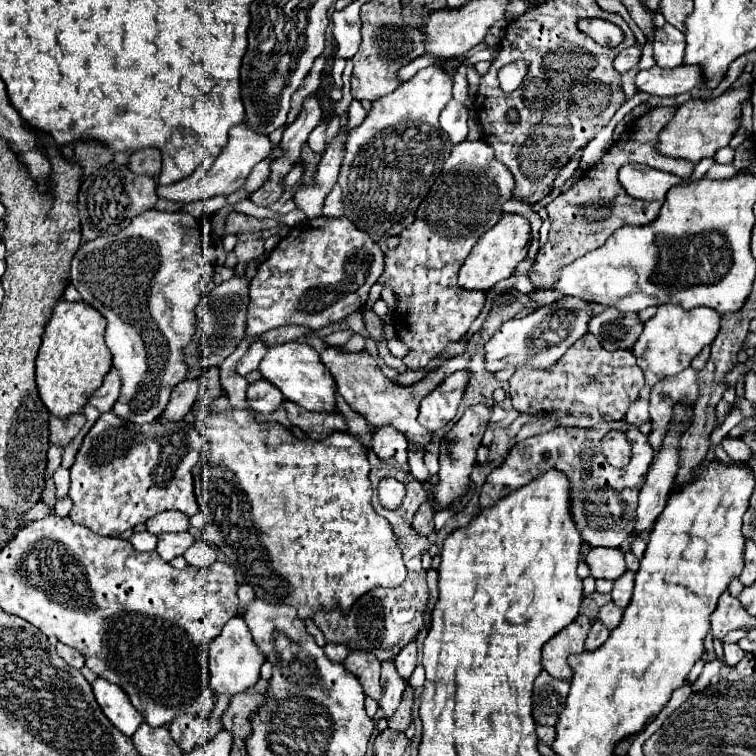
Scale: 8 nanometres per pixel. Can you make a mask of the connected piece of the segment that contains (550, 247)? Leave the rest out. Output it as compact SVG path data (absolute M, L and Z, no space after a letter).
M655 107L651 111L647 111L645 115L633 119L623 135L619 137L619 141L615 141L611 145L611 149L601 157L601 161L587 169L583 173L583 177L569 187L565 193L561 193L559 197L555 197L545 209L551 221L551 229L549 229L549 237L547 243L539 249L535 263L529 271L529 279L533 289L531 291L549 291L555 289L557 283L557 271L569 263L573 263L575 259L583 257L585 253L601 247L619 227L623 225L647 225L651 221L657 219L659 211L657 205L649 205L645 201L637 201L633 197L629 197L619 179L617 179L617 171L625 165L625 163L643 163L647 167L653 169L661 169L661 171L669 171L675 173L679 177L689 177L693 171L693 163L685 161L685 159L671 159L671 157L663 157L657 153L655 149L655 141L659 137L659 131L669 123L669 119L675 115L675 107Z

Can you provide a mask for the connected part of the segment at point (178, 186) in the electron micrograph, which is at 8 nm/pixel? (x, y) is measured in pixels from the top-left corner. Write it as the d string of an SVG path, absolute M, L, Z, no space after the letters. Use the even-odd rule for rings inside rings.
M243 121L229 131L229 141L227 141L225 149L221 151L221 155L215 159L215 163L209 167L209 171L203 171L203 173L195 171L193 175L181 179L177 183L171 183L171 185L165 185L165 187L159 185L157 187L157 197L159 199L169 199L169 201L175 201L175 203L191 203L191 201L207 201L207 199L217 197L217 195L231 195L245 185L245 179L249 177L251 169L259 161L269 157L269 153L271 153L269 137L259 135L257 131L251 131L249 125Z

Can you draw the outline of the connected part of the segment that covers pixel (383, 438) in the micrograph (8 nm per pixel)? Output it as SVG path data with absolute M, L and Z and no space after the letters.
M381 427L373 435L371 451L385 463L397 463L397 465L407 463L407 441L393 427Z

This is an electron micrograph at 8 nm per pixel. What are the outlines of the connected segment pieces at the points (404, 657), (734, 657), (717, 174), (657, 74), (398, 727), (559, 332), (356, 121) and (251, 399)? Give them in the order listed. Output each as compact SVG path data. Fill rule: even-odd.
M411 641L409 645L405 645L401 649L401 653L397 655L395 659L395 667L397 667L397 673L401 675L401 679L405 679L409 683L409 677L415 669L415 661L417 661L417 643Z
M725 643L725 663L727 665L737 665L743 659L743 651L737 643Z
M715 163L709 171L707 171L707 175L705 177L709 177L709 179L731 179L731 177L735 177L739 171L733 167L733 165L719 165L719 163Z
M681 65L675 69L661 69L651 67L645 71L639 71L635 77L635 89L641 93L657 95L657 97L673 97L691 91L701 83L701 69Z
M407 685L397 713L389 719L389 729L403 733L411 725L411 707L413 707L413 689Z
M565 297L553 305L545 305L523 319L505 321L495 335L485 343L485 371L497 373L505 367L533 367L549 369L565 351L587 333L587 323L591 319L589 303L577 297Z
M353 99L351 105L349 105L349 129L361 125L363 119L365 119L365 115L367 115L367 111L363 109L363 105L357 99Z
M259 379L247 387L247 405L253 413L269 415L277 411L281 403L283 403L281 391L277 391L277 387L273 387L269 381Z

